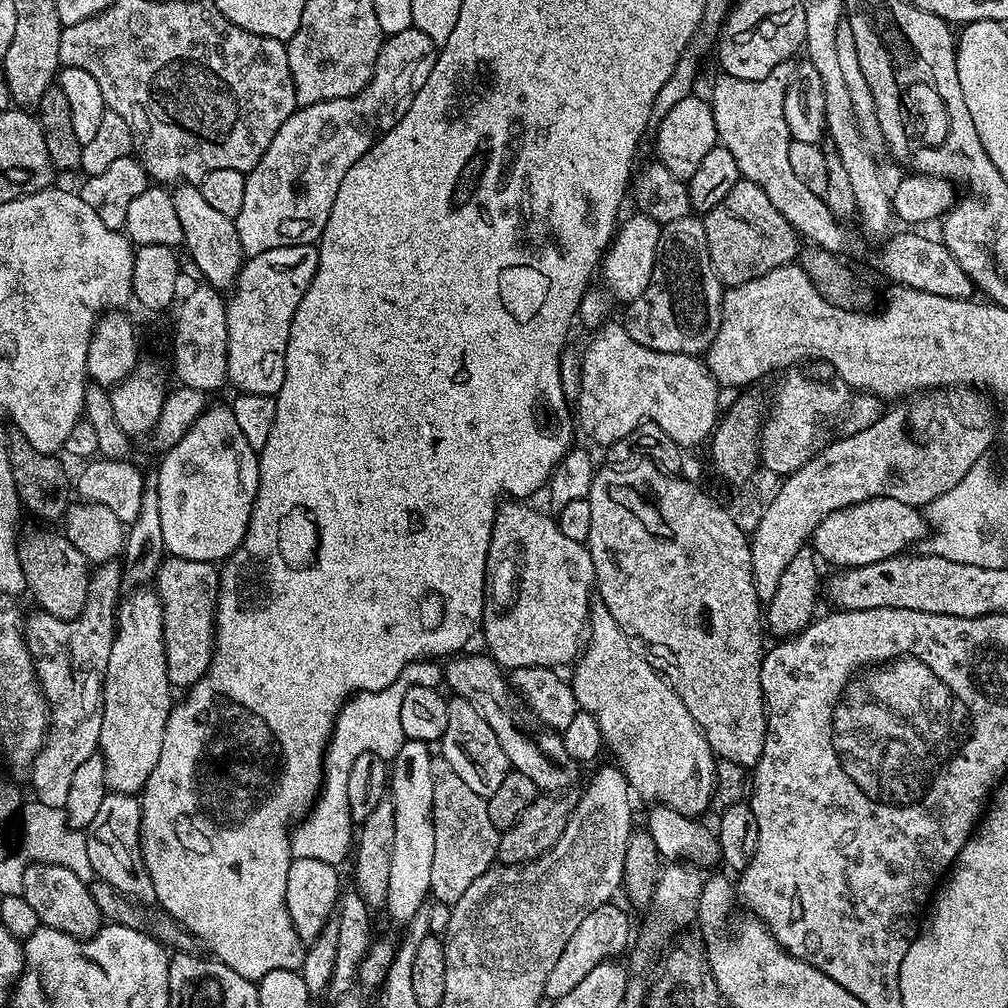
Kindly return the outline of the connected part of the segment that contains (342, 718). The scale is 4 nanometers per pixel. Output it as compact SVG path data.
M417 662L408 664L402 674L390 686L386 686L377 692L357 692L351 696L340 708L336 715L336 724L332 728L332 734L328 742L328 750L324 753L324 782L320 789L316 803L312 805L311 812L299 821L291 829L292 854L295 859L318 858L318 862L326 862L333 866L340 866L344 859L349 859L354 848L354 823L350 814L349 803L346 796L346 782L349 781L350 770L354 762L363 752L375 752L383 758L393 755L394 749L403 744L405 739L402 734L402 698L406 698L409 688L434 688L439 689L442 684L442 672L439 667L435 668L432 662Z

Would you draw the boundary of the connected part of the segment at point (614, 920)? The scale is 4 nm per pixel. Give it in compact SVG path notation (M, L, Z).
M616 902L598 906L598 910L582 918L582 926L574 930L574 938L566 942L566 950L562 950L562 958L558 958L554 970L550 970L550 978L546 978L545 997L549 1001L554 1001L570 994L570 990L574 990L574 986L578 986L586 978L586 974L594 970L594 966L598 966L604 960L613 959L614 954L620 954L616 952L622 951L624 947L627 949L629 944L627 914L616 905Z

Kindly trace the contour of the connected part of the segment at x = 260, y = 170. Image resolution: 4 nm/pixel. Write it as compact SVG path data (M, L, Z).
M414 27L402 30L402 34L394 34L385 39L376 59L374 74L361 92L354 94L350 98L334 98L326 102L305 104L297 107L296 111L290 114L290 118L286 118L286 122L282 122L282 130L278 130L278 134L274 134L270 146L266 146L266 154L262 154L259 162L246 175L246 195L244 195L242 201L242 210L236 220L236 228L240 232L240 245L245 257L266 254L266 250L278 250L282 246L316 244L319 241L322 230L330 218L330 210L334 206L334 198L338 198L338 186L342 186L342 178L346 178L346 170L350 170L350 166L354 166L354 162L358 162L358 158L362 158L362 154L366 154L366 150L370 150L370 146L374 146L376 140L387 134L402 118L402 114L406 114L406 110L410 110L410 102L414 102L414 94L418 94L418 90L422 90L422 82L426 82L426 78L430 78L430 70L434 70L437 51L438 45L432 41L430 34L422 34L422 30Z

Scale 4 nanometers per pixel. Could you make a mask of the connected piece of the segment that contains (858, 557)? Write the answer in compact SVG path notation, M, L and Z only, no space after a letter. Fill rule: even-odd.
M873 496L854 506L834 510L822 518L810 541L815 555L821 561L837 564L837 569L857 568L874 562L882 562L891 556L907 553L915 540L925 537L926 521L919 507L898 502L898 498ZM824 559L824 560L823 560Z

